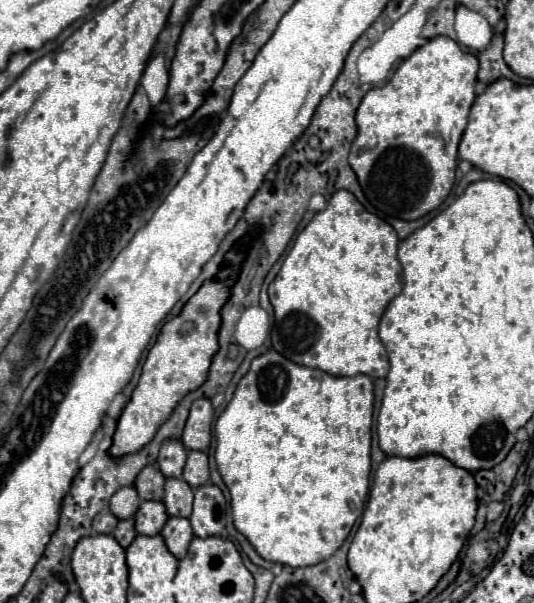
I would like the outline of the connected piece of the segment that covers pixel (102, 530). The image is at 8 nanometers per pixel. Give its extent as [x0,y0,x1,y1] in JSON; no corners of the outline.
[92,510,118,534]

